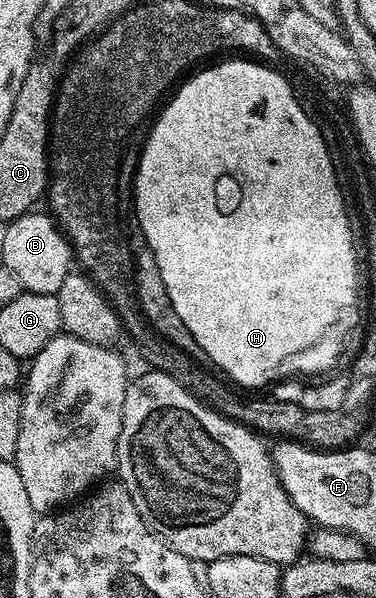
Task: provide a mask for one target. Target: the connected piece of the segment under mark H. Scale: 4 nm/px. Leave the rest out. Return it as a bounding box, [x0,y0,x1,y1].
[133,57,359,388]

